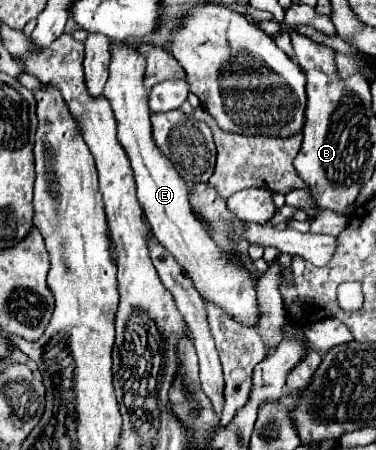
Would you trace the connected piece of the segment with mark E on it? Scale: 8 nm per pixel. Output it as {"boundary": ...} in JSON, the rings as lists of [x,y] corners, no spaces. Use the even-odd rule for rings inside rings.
{"boundary":[[[111,41],[111,65],[109,65],[109,79],[105,85],[105,97],[111,103],[111,109],[115,113],[117,119],[117,139],[121,143],[121,147],[125,149],[129,161],[131,161],[131,169],[135,173],[135,183],[137,183],[137,199],[141,203],[143,215],[147,225],[151,227],[155,239],[175,257],[175,261],[185,269],[185,273],[189,275],[189,279],[193,281],[195,289],[211,303],[215,303],[219,309],[223,309],[223,313],[227,313],[227,317],[235,319],[241,325],[247,327],[257,327],[261,315],[257,309],[257,301],[255,301],[255,275],[249,269],[243,269],[239,265],[233,263],[233,259],[229,257],[227,251],[221,251],[219,245],[209,237],[209,233],[205,231],[205,227],[201,225],[201,221],[193,215],[191,203],[189,203],[189,187],[183,181],[183,177],[177,173],[177,169],[171,165],[171,161],[161,153],[161,149],[157,149],[153,135],[151,135],[151,121],[149,121],[149,109],[147,109],[147,89],[143,85],[143,77],[145,77],[145,55],[141,55],[137,51],[137,45],[133,41]]]}

